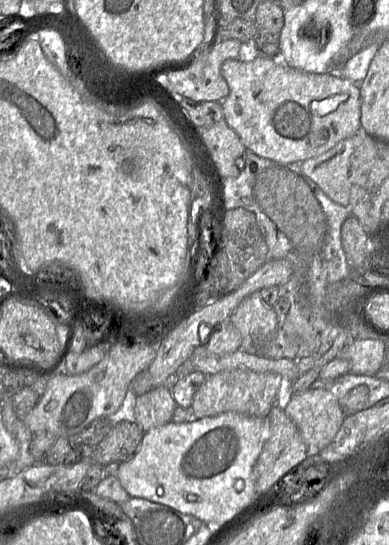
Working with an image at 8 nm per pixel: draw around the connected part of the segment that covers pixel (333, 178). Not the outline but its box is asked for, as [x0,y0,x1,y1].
[300,128,367,207]

